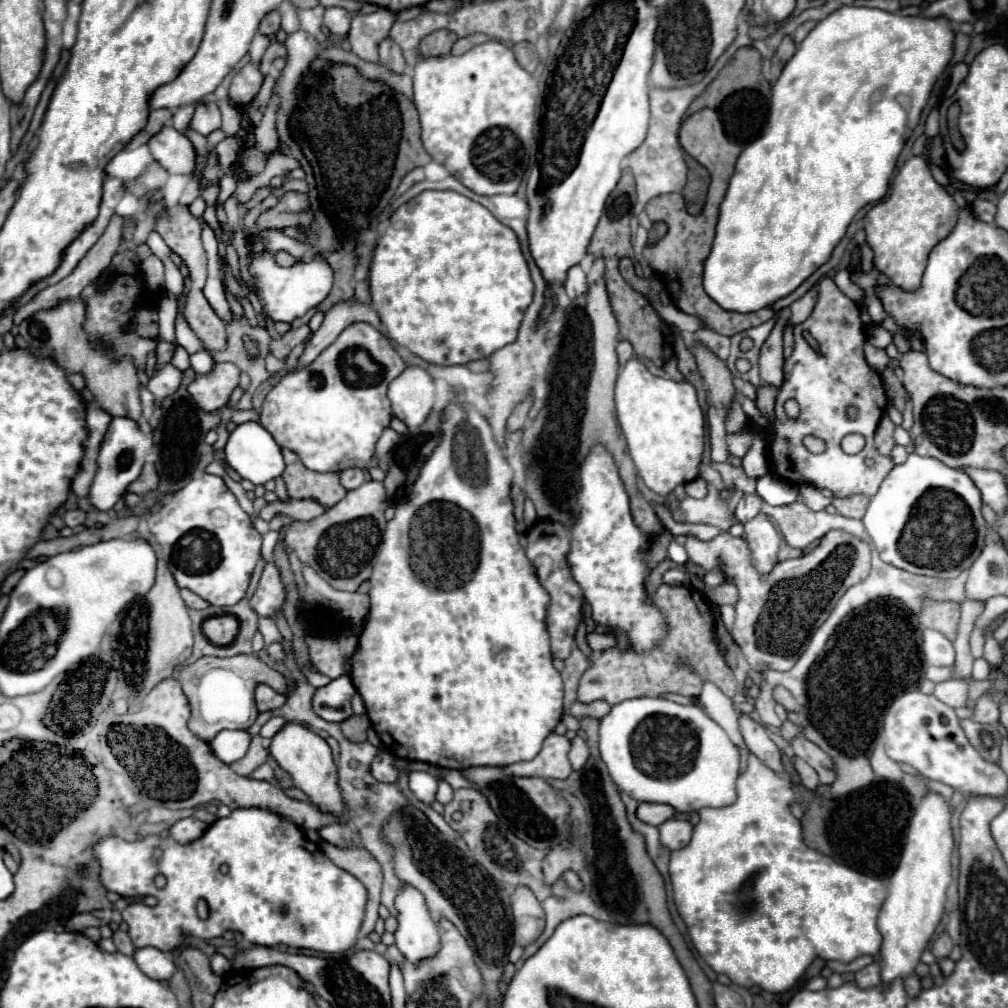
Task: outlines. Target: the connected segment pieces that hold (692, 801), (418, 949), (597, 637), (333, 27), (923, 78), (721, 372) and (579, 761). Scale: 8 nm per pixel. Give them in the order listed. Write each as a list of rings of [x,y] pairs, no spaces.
[[[637,697],[637,699],[627,699],[619,705],[613,705],[611,711],[599,723],[599,751],[601,751],[603,763],[609,769],[613,783],[635,801],[665,803],[665,805],[671,805],[679,813],[691,813],[691,811],[701,811],[701,807],[727,807],[727,805],[733,805],[735,799],[737,799],[735,781],[737,781],[737,775],[739,775],[739,749],[733,745],[729,735],[697,705],[679,705],[679,703],[661,699],[661,697]]]
[[[409,883],[401,885],[395,897],[397,909],[397,929],[395,945],[411,961],[417,963],[431,957],[439,949],[439,929],[425,907],[425,897]]]
[[[589,633],[587,635],[587,643],[589,643],[589,647],[591,647],[593,653],[601,653],[605,649],[615,647],[617,639],[615,639],[613,633]]]
[[[327,7],[325,15],[323,15],[323,23],[325,27],[339,37],[345,37],[349,33],[349,25],[351,25],[351,13],[341,9],[341,7]]]
[[[845,5],[833,11],[831,15],[827,15],[823,21],[819,21],[813,27],[813,31],[797,47],[797,53],[789,59],[781,77],[773,85],[769,131],[761,139],[753,141],[751,145],[743,149],[743,153],[737,159],[735,173],[729,181],[725,199],[721,201],[715,241],[703,265],[703,289],[715,303],[719,303],[719,307],[725,307],[725,311],[741,311],[741,313],[753,313],[753,311],[759,311],[761,307],[771,307],[775,301],[793,293],[815,269],[819,269],[831,257],[831,251],[843,239],[855,213],[863,205],[875,203],[885,197],[889,179],[897,165],[897,157],[907,137],[911,137],[913,129],[917,127],[921,111],[927,105],[927,99],[931,95],[933,83],[951,61],[951,55],[953,55],[953,31],[949,27],[949,21],[943,17],[933,21],[933,19],[919,19],[919,17],[903,17],[899,13],[887,13],[881,9]]]
[[[699,341],[691,343],[689,349],[697,361],[703,381],[709,387],[709,399],[711,399],[713,407],[727,411],[731,405],[731,399],[733,399],[733,375],[731,375],[729,367],[725,367],[725,361],[721,361],[713,351],[709,351]]]
[[[575,737],[571,741],[571,751],[569,751],[569,761],[571,761],[573,769],[575,771],[581,769],[587,763],[587,759],[589,759],[589,747],[587,747],[587,743],[581,737]]]

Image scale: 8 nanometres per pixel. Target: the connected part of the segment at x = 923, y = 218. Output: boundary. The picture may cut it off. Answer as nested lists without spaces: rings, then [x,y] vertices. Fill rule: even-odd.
[[[921,155],[907,159],[893,179],[891,195],[875,203],[867,219],[863,219],[867,245],[875,255],[875,267],[903,291],[919,289],[929,251],[941,239],[949,237],[949,231],[953,231],[957,223],[957,215],[959,207],[955,199],[933,179],[925,159]]]

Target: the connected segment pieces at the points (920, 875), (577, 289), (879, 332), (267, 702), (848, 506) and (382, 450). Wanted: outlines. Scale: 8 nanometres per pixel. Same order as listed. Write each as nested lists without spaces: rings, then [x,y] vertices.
[[[927,793],[911,817],[907,841],[899,859],[895,873],[889,877],[889,893],[881,907],[877,929],[883,937],[881,943],[881,983],[887,987],[895,979],[905,979],[915,973],[915,967],[921,961],[921,953],[925,951],[929,939],[933,937],[945,909],[945,891],[951,883],[951,851],[953,851],[953,835],[951,835],[951,813],[945,799],[937,793]]]
[[[579,265],[571,267],[569,269],[569,275],[567,275],[567,281],[565,281],[565,293],[569,295],[569,299],[577,299],[577,297],[583,297],[589,293],[589,283],[587,283],[587,277],[583,273],[583,269]]]
[[[875,325],[873,329],[871,329],[871,333],[869,333],[869,343],[873,345],[873,347],[877,347],[877,349],[887,349],[887,345],[891,343],[891,333],[889,331],[885,331],[881,325]]]
[[[259,685],[255,689],[255,701],[257,701],[257,709],[259,711],[267,711],[267,709],[277,709],[287,701],[287,695],[279,695],[275,693],[271,687],[267,685]]]
[[[851,495],[851,497],[831,497],[831,505],[837,507],[839,513],[865,513],[867,505],[869,505],[869,497],[867,495]]]
[[[387,427],[387,429],[381,433],[379,441],[377,441],[377,457],[387,455],[387,453],[399,443],[399,439],[401,439],[401,435],[395,433],[391,427]]]

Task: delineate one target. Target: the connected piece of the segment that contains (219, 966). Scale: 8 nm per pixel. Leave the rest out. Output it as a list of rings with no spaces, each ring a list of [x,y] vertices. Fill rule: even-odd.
[[[215,953],[215,955],[211,957],[211,967],[213,967],[213,971],[215,971],[215,973],[225,975],[225,973],[229,973],[231,963],[229,963],[229,959],[227,959],[227,957],[223,957],[221,953]]]

